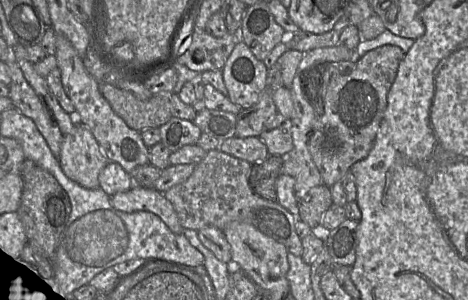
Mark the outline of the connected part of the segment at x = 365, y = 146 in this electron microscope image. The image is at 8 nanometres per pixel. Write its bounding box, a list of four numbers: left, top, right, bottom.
[305,44,405,187]

